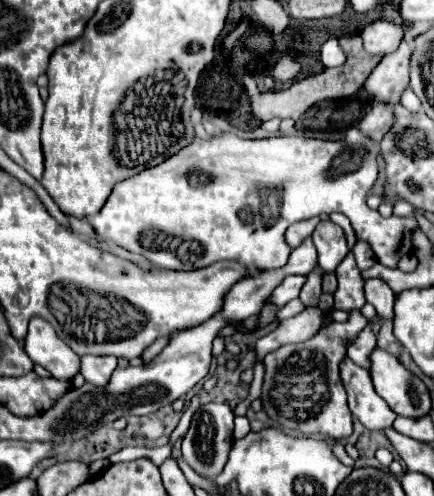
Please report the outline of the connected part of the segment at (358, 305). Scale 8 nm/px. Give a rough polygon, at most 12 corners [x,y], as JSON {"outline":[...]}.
{"outline":[[352,253],[338,265],[334,309],[366,305],[364,279]]}

